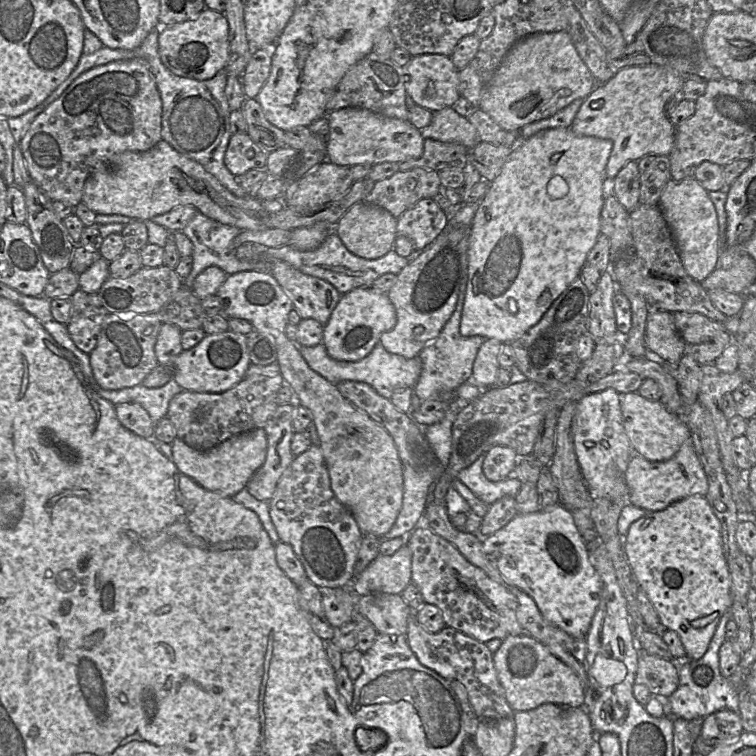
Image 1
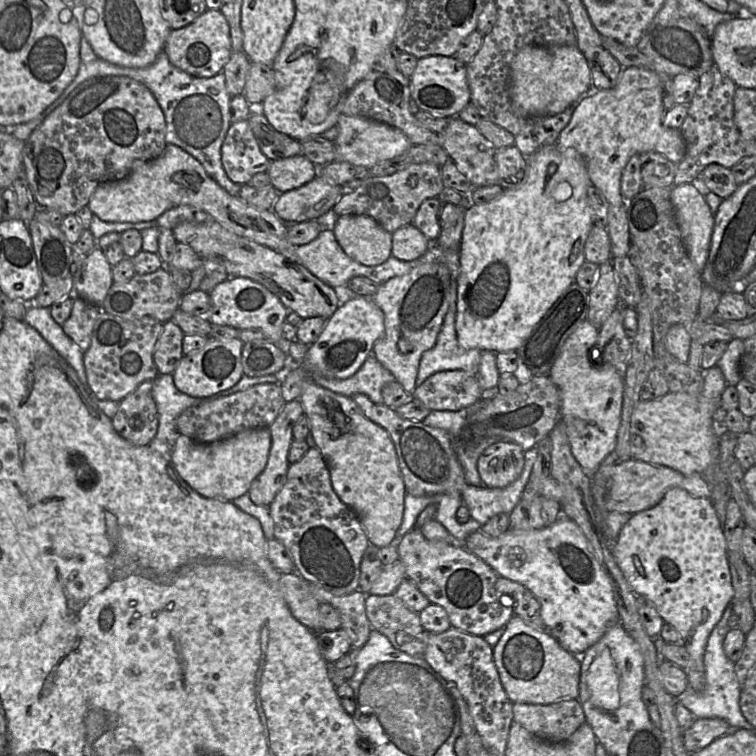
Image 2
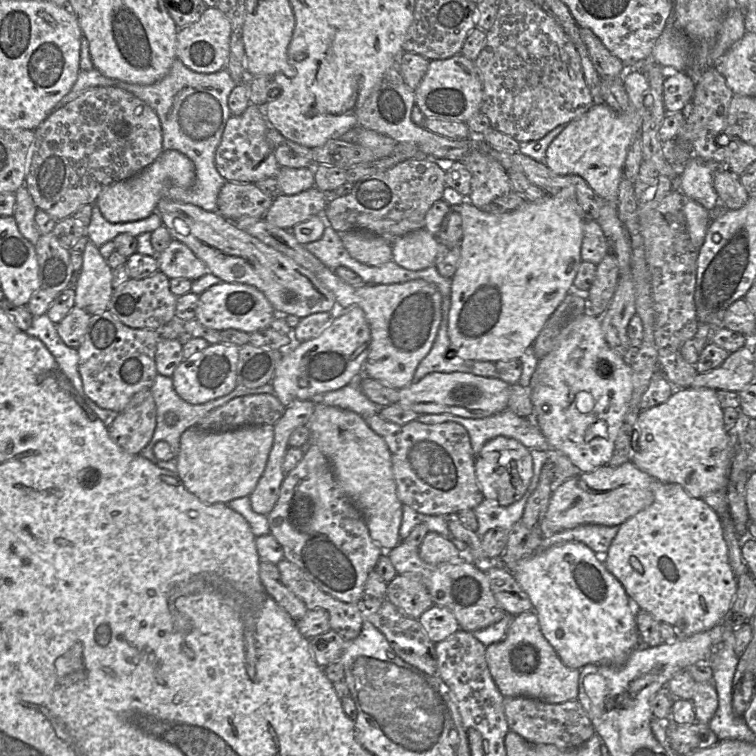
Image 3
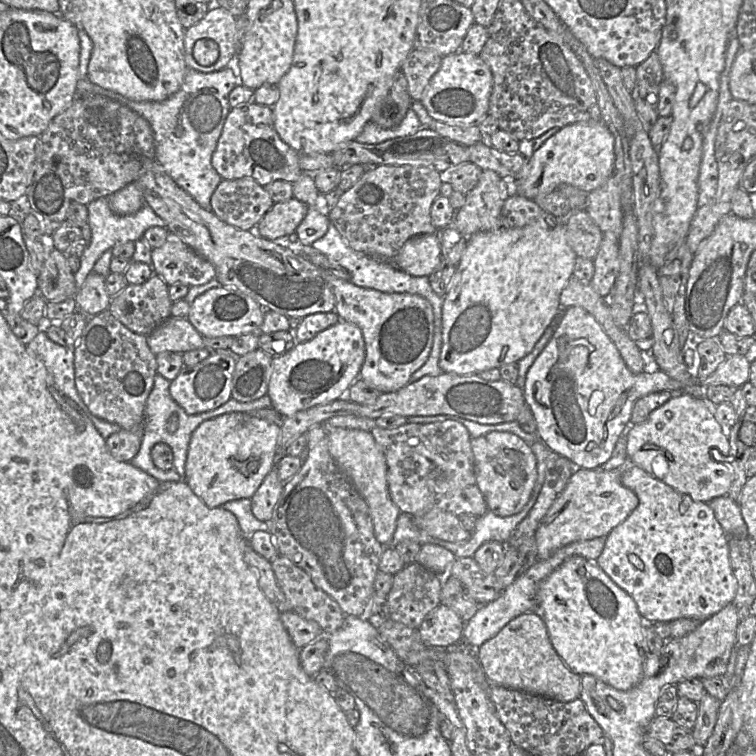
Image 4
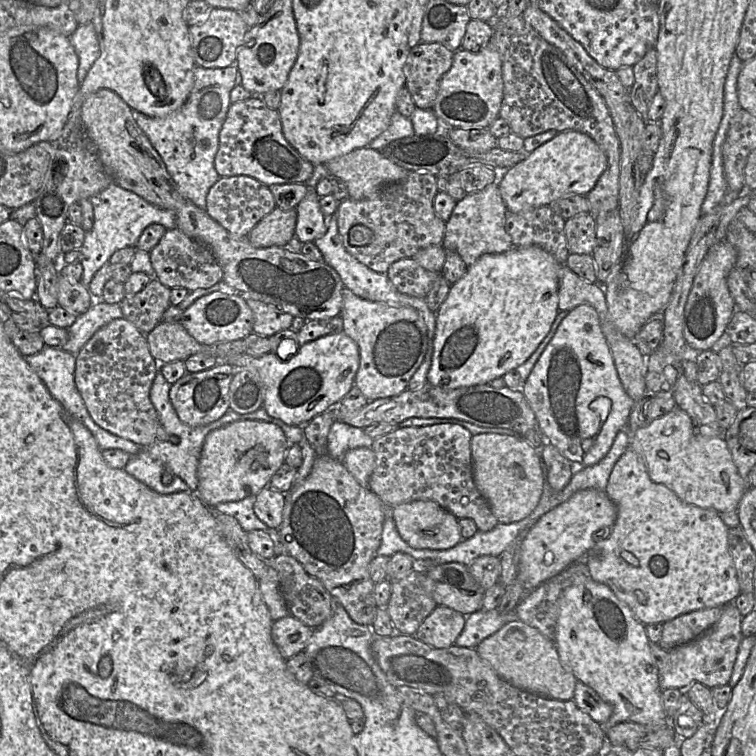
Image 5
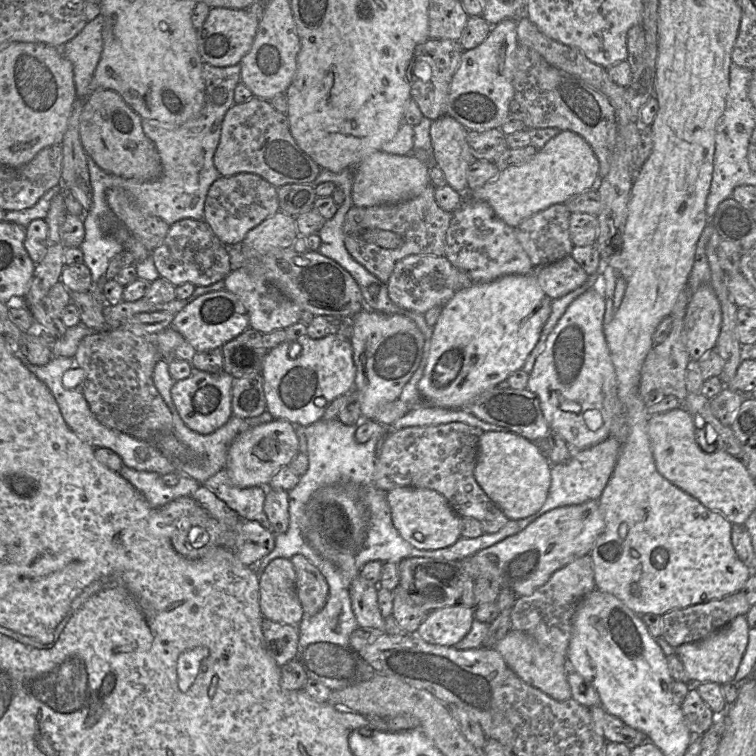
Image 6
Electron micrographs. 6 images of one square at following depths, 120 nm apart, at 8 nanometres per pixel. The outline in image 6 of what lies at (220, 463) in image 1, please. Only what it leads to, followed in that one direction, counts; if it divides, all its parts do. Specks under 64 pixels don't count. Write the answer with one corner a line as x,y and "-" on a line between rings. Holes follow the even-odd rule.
273,419
249,428
235,437
228,448
225,468
237,487
267,488
274,473
283,466
289,466
298,453
299,441
295,426
284,419

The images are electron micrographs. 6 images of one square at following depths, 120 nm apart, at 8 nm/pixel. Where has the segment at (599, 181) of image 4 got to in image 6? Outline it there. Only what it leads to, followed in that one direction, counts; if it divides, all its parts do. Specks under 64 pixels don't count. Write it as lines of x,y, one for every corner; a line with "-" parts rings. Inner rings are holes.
570,130
560,131
558,135
550,139
542,149
538,150
537,153
529,161
521,165
509,166
505,169
501,169
499,174
494,179
488,181
483,186
470,191
469,196
466,196
465,198
472,198
475,200
481,200
487,202
493,208
498,218
503,220
510,227
517,227
523,220
548,208
551,205
565,203
569,199
579,194
582,194
585,191
594,189
597,183
599,182
599,168
600,166
597,156
595,155
591,146
583,137

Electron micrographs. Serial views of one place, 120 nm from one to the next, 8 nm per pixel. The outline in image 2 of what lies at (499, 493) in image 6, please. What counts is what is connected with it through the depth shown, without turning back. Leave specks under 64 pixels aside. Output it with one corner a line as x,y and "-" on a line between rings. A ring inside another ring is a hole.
497,442
486,448
477,460
477,470
486,488
504,488
522,473
524,451
511,442

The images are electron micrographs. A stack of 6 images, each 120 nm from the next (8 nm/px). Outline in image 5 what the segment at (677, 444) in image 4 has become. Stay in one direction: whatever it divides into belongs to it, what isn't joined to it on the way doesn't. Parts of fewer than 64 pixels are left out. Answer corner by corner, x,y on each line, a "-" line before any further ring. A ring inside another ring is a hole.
678,406
647,426
629,433
629,446
642,458
650,479
663,484
682,501
718,513
737,510
746,483
740,476
725,439
694,433
690,416

